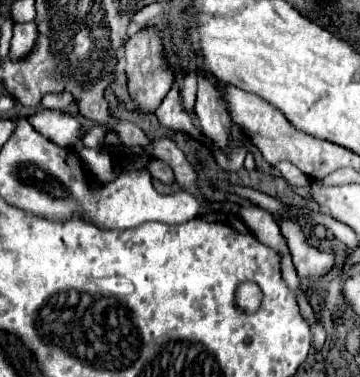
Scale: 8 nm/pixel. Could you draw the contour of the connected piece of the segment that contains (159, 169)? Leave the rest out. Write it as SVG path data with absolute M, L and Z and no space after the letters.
M150 160L150 162L146 164L146 168L148 168L148 172L150 172L152 178L158 178L158 180L162 180L162 182L166 182L166 184L170 184L170 182L174 180L172 168L170 168L166 162L162 162L162 160Z

